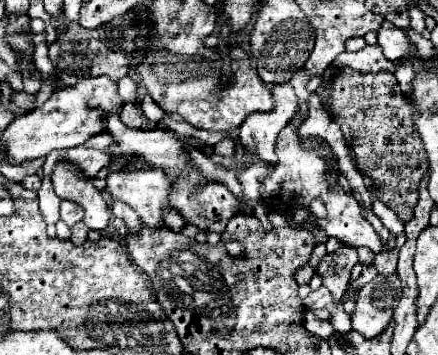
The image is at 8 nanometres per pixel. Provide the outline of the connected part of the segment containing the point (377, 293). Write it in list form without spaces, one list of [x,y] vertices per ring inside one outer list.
[[[376,275],[362,287],[356,311],[352,315],[352,329],[366,339],[374,339],[392,321],[394,303],[400,299],[402,285],[398,275]]]

